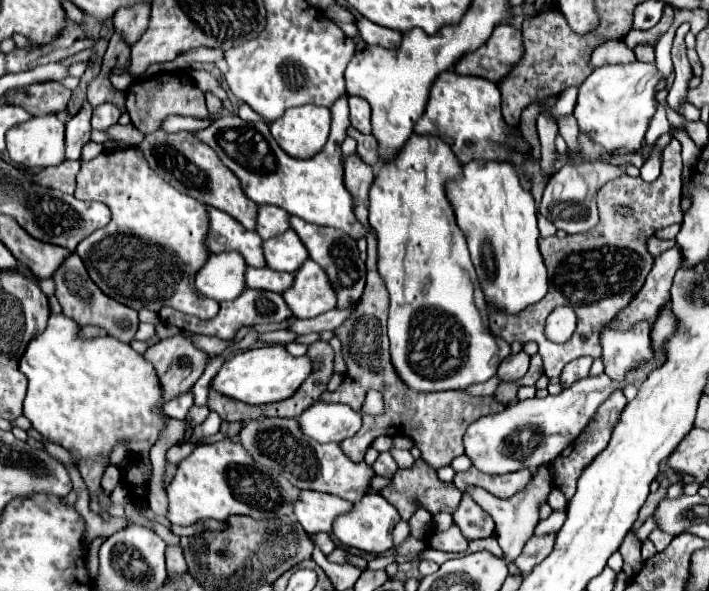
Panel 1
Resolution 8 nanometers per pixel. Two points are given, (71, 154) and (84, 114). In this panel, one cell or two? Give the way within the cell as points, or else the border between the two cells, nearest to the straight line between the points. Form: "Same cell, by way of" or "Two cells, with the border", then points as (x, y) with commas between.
Same cell, by way of (79, 134)

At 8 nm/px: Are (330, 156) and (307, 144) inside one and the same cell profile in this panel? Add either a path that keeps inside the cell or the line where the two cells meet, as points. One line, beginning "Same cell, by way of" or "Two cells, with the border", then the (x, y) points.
Two cells, with the border (269, 125), (272, 136), (284, 152), (287, 152), (294, 158), (307, 160), (320, 153), (328, 141), (332, 123), (330, 109)

